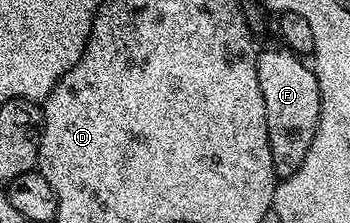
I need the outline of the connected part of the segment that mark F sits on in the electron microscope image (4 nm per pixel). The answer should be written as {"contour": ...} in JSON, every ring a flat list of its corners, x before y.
{"contour":[[277,46,278,48,262,48,258,54,258,61,256,62,256,76,260,78,260,94,264,98,264,118,268,118,268,146,272,146,272,162,274,163,275,177,285,178,296,174,296,170,300,170,300,166,304,162,304,158,308,154,308,146,312,146,312,138,316,138,316,130,318,124,322,121,322,85,320,83,320,76,317,71,314,72,306,65,307,61,298,53,290,51,285,46]]}

